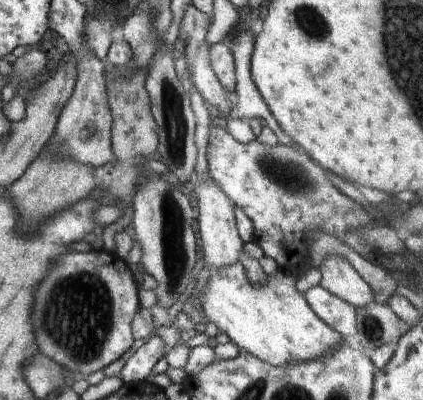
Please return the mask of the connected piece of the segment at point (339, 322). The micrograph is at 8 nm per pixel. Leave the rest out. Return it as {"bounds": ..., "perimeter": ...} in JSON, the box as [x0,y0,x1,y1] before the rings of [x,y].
{"bounds":[302,284,357,337],"perimeter":[[[320,284],[302,293],[302,297],[330,329],[337,331],[342,337],[357,335],[356,310],[352,309],[350,303],[328,293]]]}

